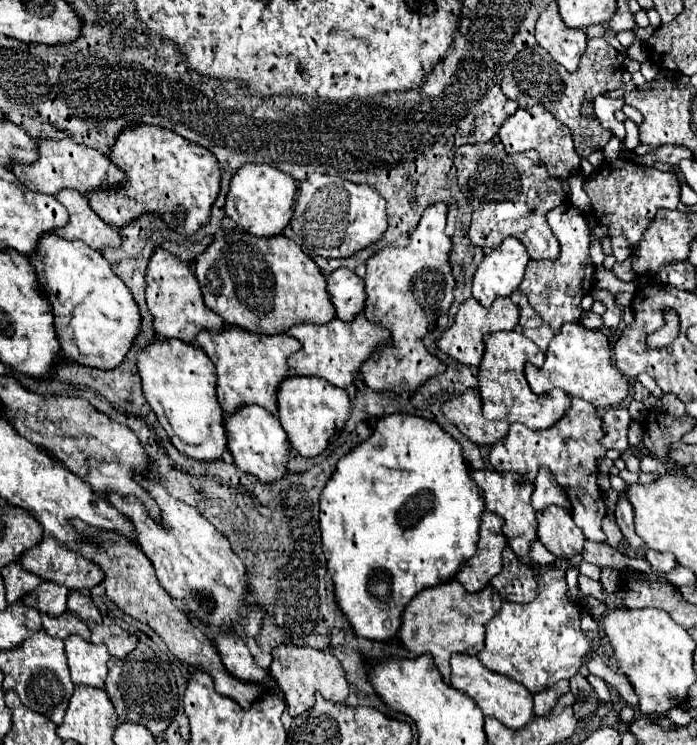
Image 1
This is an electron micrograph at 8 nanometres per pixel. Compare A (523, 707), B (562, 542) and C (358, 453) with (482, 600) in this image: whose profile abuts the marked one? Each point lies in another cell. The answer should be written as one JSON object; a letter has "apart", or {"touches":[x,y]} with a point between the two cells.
{"A":{"touches":[451,657]},"B":"apart","C":{"touches":[414,596]}}

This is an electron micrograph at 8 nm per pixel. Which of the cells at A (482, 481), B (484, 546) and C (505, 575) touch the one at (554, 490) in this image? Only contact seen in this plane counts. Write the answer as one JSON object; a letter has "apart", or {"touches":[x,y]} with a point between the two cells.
{"A":{"touches":[530,497]},"B":"apart","C":"apart"}

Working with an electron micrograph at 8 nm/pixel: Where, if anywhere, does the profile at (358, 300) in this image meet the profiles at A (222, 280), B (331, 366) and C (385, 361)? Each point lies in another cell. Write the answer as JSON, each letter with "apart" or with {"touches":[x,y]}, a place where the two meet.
{"A":{"touches":[329,296]},"B":{"touches":[348,320]},"C":{"touches":[365,295]}}

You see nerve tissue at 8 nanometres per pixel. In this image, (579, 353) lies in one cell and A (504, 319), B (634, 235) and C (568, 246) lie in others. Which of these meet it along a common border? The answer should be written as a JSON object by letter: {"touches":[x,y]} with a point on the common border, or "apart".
{"A":"apart","B":"apart","C":{"touches":[564,324]}}

